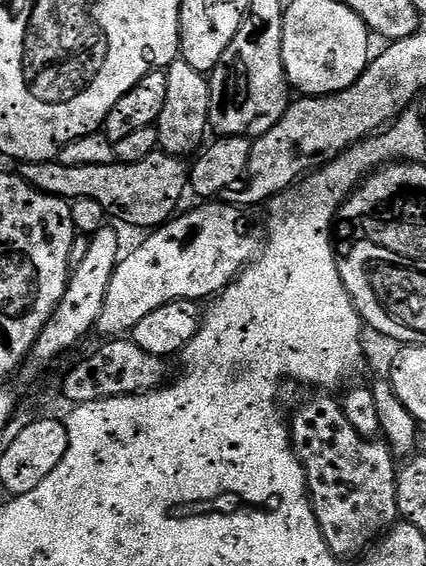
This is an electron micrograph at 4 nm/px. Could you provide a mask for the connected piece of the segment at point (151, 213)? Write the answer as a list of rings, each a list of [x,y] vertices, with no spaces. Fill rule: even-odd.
[[[159,152],[148,160],[113,166],[69,166],[60,161],[27,162],[20,173],[38,190],[57,198],[96,200],[111,219],[119,218],[130,226],[157,228],[175,217],[178,201],[188,194],[188,166],[181,157]]]

